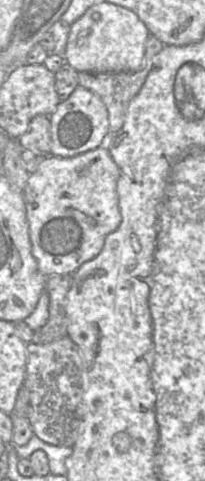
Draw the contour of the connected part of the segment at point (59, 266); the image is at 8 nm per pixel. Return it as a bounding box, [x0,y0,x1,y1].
[23,146,121,276]

